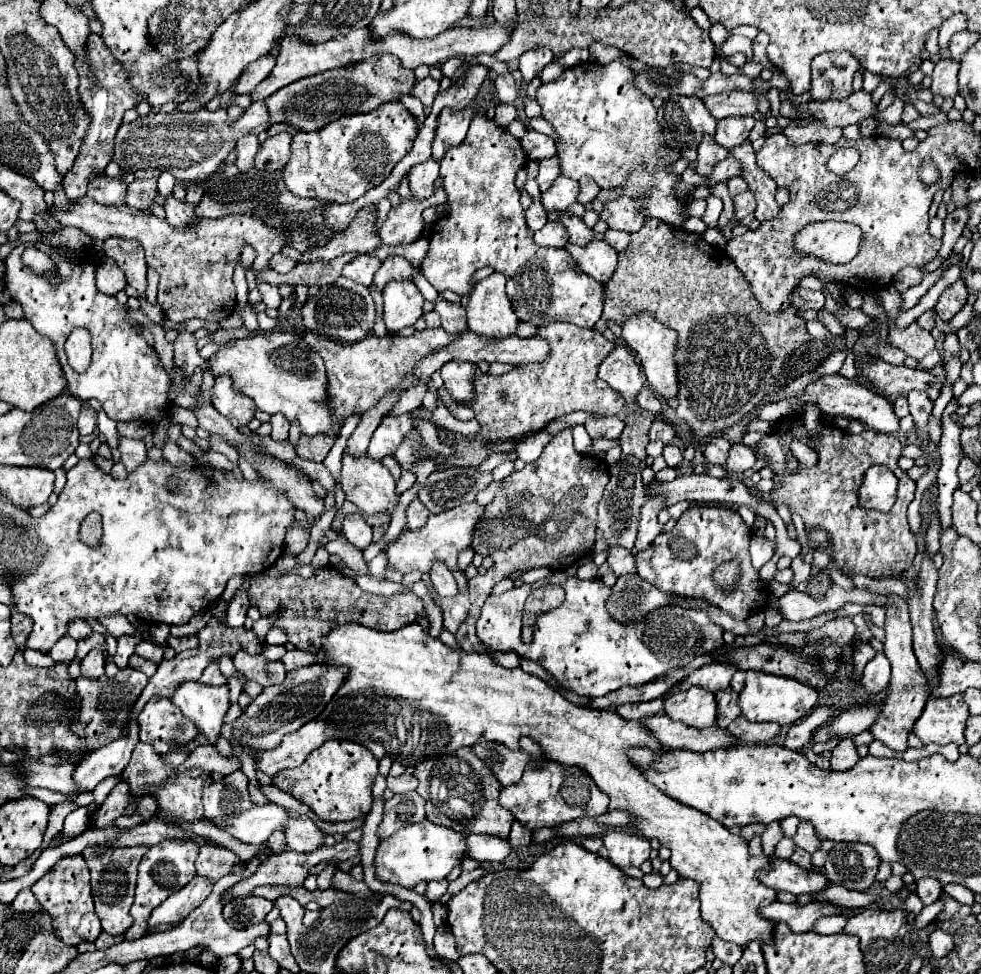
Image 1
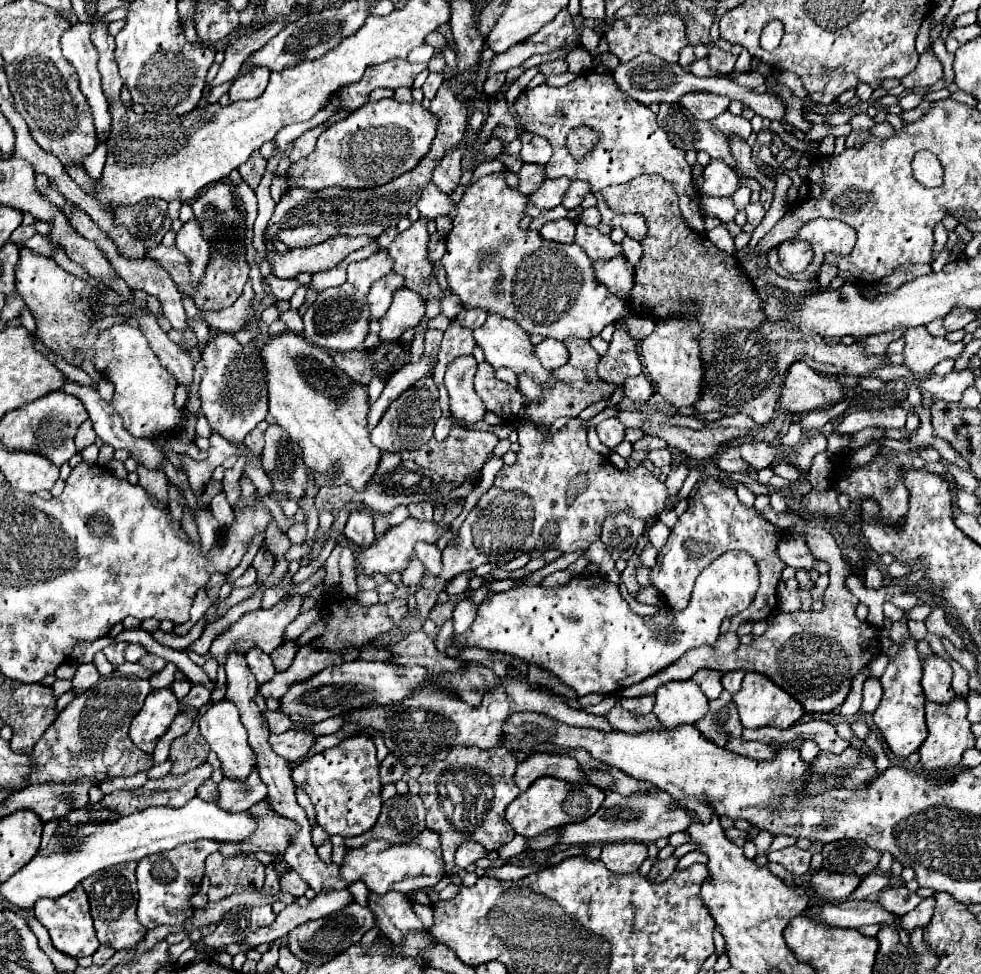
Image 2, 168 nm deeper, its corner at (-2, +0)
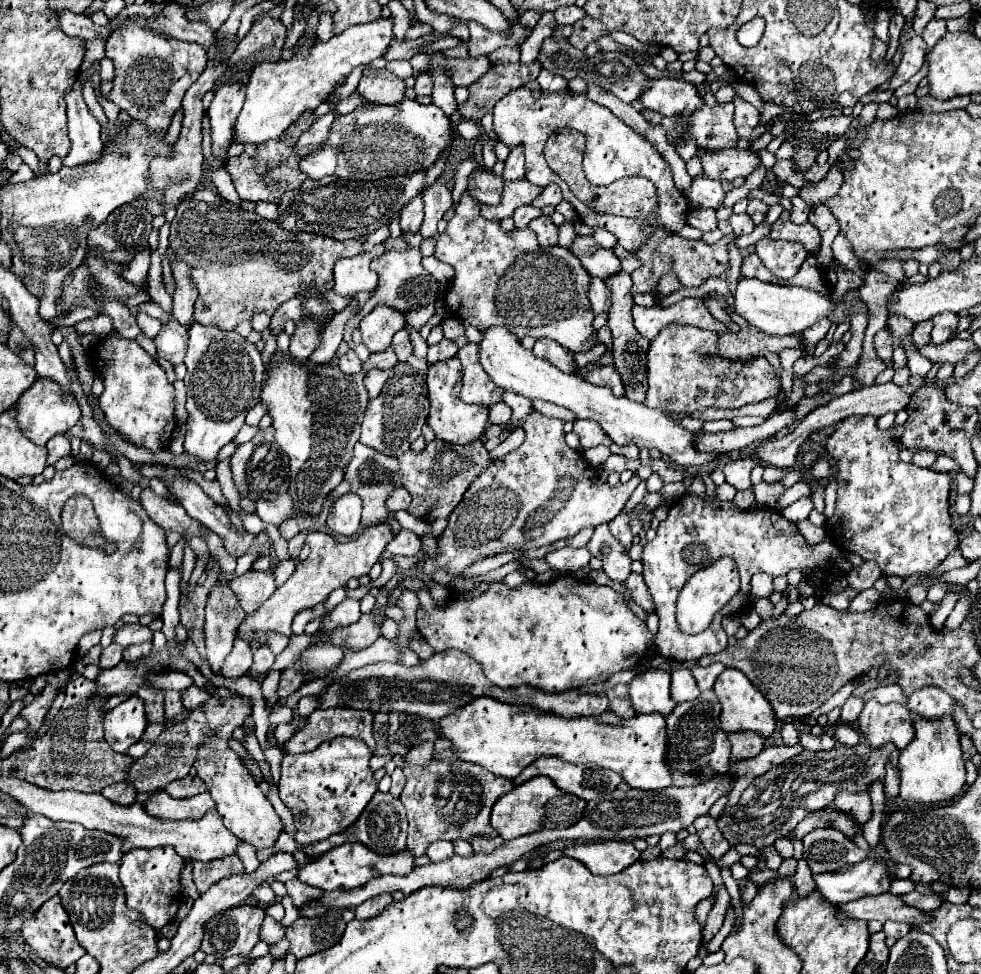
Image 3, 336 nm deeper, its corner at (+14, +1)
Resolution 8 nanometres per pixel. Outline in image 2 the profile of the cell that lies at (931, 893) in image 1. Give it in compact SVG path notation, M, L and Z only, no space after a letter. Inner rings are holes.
M934 896L924 898L912 912L908 912L908 914L902 916L902 922L900 922L902 930L906 930L910 934L916 926L928 926L934 908L936 908L936 898Z

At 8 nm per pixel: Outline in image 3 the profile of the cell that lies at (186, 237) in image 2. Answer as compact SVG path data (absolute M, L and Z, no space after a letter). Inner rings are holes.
M172 261L172 273L176 277L176 293L174 293L174 309L172 309L172 317L188 327L194 321L194 301L198 297L194 283L190 281L190 271L188 265L184 265L182 261Z

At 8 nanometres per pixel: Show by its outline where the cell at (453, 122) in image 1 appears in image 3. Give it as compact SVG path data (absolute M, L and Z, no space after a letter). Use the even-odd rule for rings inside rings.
M436 181L434 185L430 185L424 191L422 201L424 201L424 223L420 227L420 235L422 237L434 237L438 221L452 207L450 189L442 181Z

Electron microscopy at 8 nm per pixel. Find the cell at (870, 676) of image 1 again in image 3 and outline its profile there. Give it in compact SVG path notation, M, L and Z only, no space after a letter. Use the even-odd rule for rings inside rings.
M850 697L842 707L842 723L846 723L846 725L856 723L862 707L864 707L864 701L860 697Z

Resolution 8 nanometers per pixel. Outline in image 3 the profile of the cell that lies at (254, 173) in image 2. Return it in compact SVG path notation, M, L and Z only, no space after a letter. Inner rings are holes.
M306 109L288 127L288 135L261 144L260 157L258 156L254 159L254 157L248 157L246 153L242 153L242 155L230 157L226 161L226 171L230 173L240 199L248 199L248 201L254 201L254 203L258 203L258 201L280 203L280 197L284 195L284 191L298 189L306 181L304 173L300 173L300 167L298 167L302 157L296 157L296 153L292 153L292 145L296 143L296 137L300 137L300 133L304 133L304 129L308 129L308 125L312 125L312 121L316 121L314 119L314 111Z

